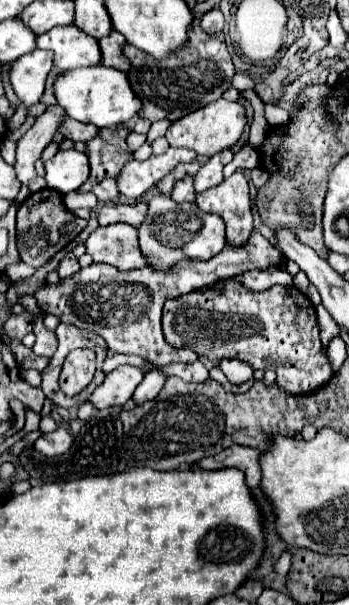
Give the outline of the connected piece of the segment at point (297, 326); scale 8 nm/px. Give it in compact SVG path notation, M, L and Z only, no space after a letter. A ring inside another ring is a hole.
M227 282L223 292L189 292L165 302L163 334L173 348L191 348L209 360L237 358L253 370L275 370L279 388L293 396L313 394L333 378L321 350L315 308L295 286L249 292L239 282Z

